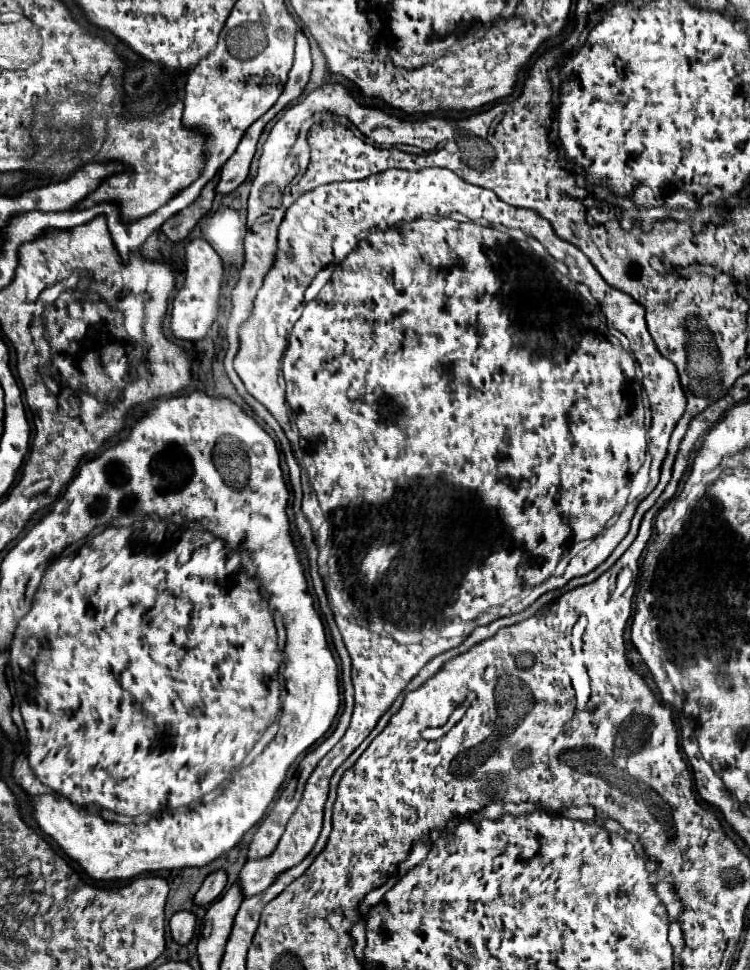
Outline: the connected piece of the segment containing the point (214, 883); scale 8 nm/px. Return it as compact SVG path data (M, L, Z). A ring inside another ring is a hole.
M218 869L218 871L210 873L210 875L204 879L204 883L202 883L202 887L198 889L194 901L196 901L198 905L212 903L212 901L216 901L216 899L222 895L224 887L226 887L226 871L224 871L224 869Z

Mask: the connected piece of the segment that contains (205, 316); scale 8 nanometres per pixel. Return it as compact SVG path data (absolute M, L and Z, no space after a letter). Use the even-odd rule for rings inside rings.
M192 239L186 245L186 281L182 291L174 297L172 309L172 331L178 339L200 341L206 337L210 327L214 325L218 311L220 311L220 291L224 281L224 265L214 247L206 239Z

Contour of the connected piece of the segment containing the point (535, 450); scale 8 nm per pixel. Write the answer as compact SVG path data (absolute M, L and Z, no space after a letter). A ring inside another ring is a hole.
M388 169L388 171L382 171L382 173L376 173L376 175L370 175L370 177L368 177L368 179L366 179L366 181L354 181L354 183L348 183L348 181L346 181L346 183L344 183L344 181L342 181L342 183L328 183L328 185L320 185L320 187L316 187L316 189L312 189L312 191L308 191L308 193L304 193L304 195L302 195L302 197L298 197L298 199L296 199L296 201L294 201L294 203L292 203L292 205L290 205L290 207L288 207L288 211L286 211L286 217L284 217L284 221L282 221L282 225L280 225L280 231L278 231L278 255L276 255L276 261L274 261L274 267L272 267L272 269L270 269L270 271L268 271L268 275L266 275L266 281L264 281L264 285L262 285L262 289L260 289L260 291L258 291L258 295L256 295L256 301L254 301L254 311L252 311L252 317L250 317L250 319L248 319L248 323L246 323L246 325L244 325L244 329L242 329L242 333L240 333L240 351L238 351L238 355L236 355L236 359L234 359L234 369L236 369L236 373L238 373L238 377L240 377L240 379L242 379L242 383L244 383L244 385L246 385L246 389L248 389L248 391L250 391L250 393L252 393L252 397L254 397L254 399L256 399L256 401L260 401L260 403L262 403L262 405L264 405L264 407L266 407L266 409L268 409L268 411L270 411L270 413L272 413L272 415L274 415L274 417L276 417L276 419L278 419L278 423L280 423L280 427L282 427L282 429L284 429L284 433L286 433L286 437L288 437L288 441L290 441L290 445L291 445L291 446L292 446L292 449L293 449L293 452L294 452L294 455L295 455L295 456L296 456L296 458L297 458L297 459L298 459L298 458L301 458L301 457L302 457L302 459L299 459L299 462L302 462L302 463L299 463L299 464L300 464L300 468L301 468L301 482L302 482L302 488L303 488L303 497L302 497L302 513L304 513L304 515L306 515L306 519L308 519L308 521L310 521L310 525L312 525L312 531L314 531L314 533L316 533L316 532L318 532L318 530L319 530L319 529L318 529L318 525L322 525L322 511L324 511L324 515L326 515L326 521L328 521L328 523L330 523L330 557L328 557L328 563L326 563L326 567L328 567L328 569L326 569L326 579L324 579L324 581L326 581L326 585L328 585L328 589L330 589L330 591L328 591L328 593L330 593L330 595L332 595L332 597L330 597L330 608L331 608L331 610L332 610L332 612L333 612L333 616L334 616L334 619L335 619L335 622L336 622L336 625L338 625L338 629L340 629L340 633L342 633L342 639L344 639L344 645L346 645L346 649L348 649L348 653L350 653L350 659L352 659L352 683L354 683L354 709L353 709L353 713L352 713L352 721L350 721L350 727L348 727L348 731L346 731L346 733L344 733L344 737L342 737L342 739L340 739L340 741L338 741L338 743L336 743L336 745L334 745L334 747L332 747L332 749L330 749L330 751L328 751L328 753L326 753L326 755L324 755L324 759L322 759L322 761L320 761L320 763L318 763L318 765L316 765L316 769L314 769L314 771L312 771L312 773L310 773L310 777L308 777L308 781L306 781L306 787L304 787L304 793L302 793L302 799L300 799L300 805L298 805L298 811L296 811L296 813L294 813L294 817L290 817L290 821L288 821L288 825L286 825L286 831L284 831L284 835L282 835L282 839L280 839L280 843L278 843L278 847L276 847L276 851L274 851L274 853L272 853L272 855L270 855L270 857L266 857L266 859L260 859L260 861L246 861L246 865L244 865L244 869L242 869L242 871L240 871L240 887L242 887L242 891L244 891L244 895L246 895L246 897L250 897L250 895L256 895L256 893L260 893L260 891L262 891L262 889L266 889L266 887L268 887L268 885L270 885L270 883L272 883L272 881L274 881L274 877L276 877L276 875L278 875L278 873L282 873L282 871L286 871L286 869L290 869L290 867L294 867L294 865L298 865L298 863L300 863L300 861L302 861L302 859L304 859L304 857L306 857L306 855L308 855L308 853L310 853L310 849L312 849L312 847L314 847L314 841L316 841L316 839L318 839L318 833L320 833L320 829L322 829L322 811L324 811L324 803L326 803L326 799L328 799L328 783L330 783L330 777L332 777L332 775L334 775L334 771L336 771L336 769L338 769L338 767L340 767L340 765L342 765L342 763L344 763L344 761L346 761L346 759L348 759L348 757L350 757L350 755L352 755L352 751L354 751L354 749L356 749L356 747L358 747L358 745L360 745L360 743L362 743L362 741L364 741L364 739L366 739L366 737L368 737L368 735L370 735L370 731L372 731L372 729L374 729L374 727L376 727L376 723L378 723L378 719L380 719L380 717L382 717L382 715L384 715L384 713L386 713L386 711L388 711L388 707L390 707L390 705L392 705L392 703L394 703L394 699L396 699L396 697L398 697L398 695L400 695L400 691L402 691L402 689L404 689L404 687L406 687L406 685L408 685L408 681L410 681L410 679L412 679L412 677L414 677L414 675L416 675L416 673L418 673L418 671L420 671L420 669L422 669L422 667L424 667L424 665L426 665L426 663L428 663L428 661L430 661L430 659L432 659L432 657L436 657L436 655L440 655L440 653L442 653L442 651L446 651L446 649L440 649L440 643L442 643L442 641L438 641L438 639L454 639L454 641L452 641L452 643L456 643L456 639L458 639L458 643L462 643L462 641L464 641L464 639L466 639L466 637L468 637L468 635L470 635L470 633L472 633L472 631L466 631L466 629L470 629L470 627L472 627L472 623L474 623L474 621L476 621L476 619L478 619L478 617L480 617L480 615L484 615L484 613L488 613L488 609L492 609L492 613L490 613L490 617L482 617L482 621L495 621L495 620L496 620L496 619L499 619L499 618L502 618L502 617L506 617L506 615L512 615L512 613L518 613L518 611L522 611L522 609L526 609L526 607L528 607L528 605L530 605L530 603L534 603L534 601L536 601L536 599L538 599L538 597L540 597L540 595L542 595L542 593L548 593L548 591L554 591L554 589L560 589L560 587L564 587L564 585L566 585L566 583L568 583L568 581L570 581L570 579L572 579L572 577L580 577L580 575L586 575L586 573L590 573L590 571L592 571L592 569L594 569L594 567L598 567L598 565L600 565L600 563L602 563L602 561L604 561L604 559L606 559L606 557L608 557L608 555L610 555L610 553L612 553L612 551L614 551L614 547L616 547L616 545L618 545L618 543L620 543L620 541L622 541L622 539L624 539L624 535L626 535L626 533L628 533L628 527L630 527L630 521L632 521L632 518L633 518L633 517L634 517L634 513L635 513L635 511L636 511L636 508L637 508L637 506L638 506L638 504L639 504L639 503L640 503L640 502L641 502L641 501L642 501L642 500L643 500L643 499L644 499L644 498L645 498L645 497L647 497L647 496L648 496L648 495L649 495L649 494L650 494L650 493L651 493L651 492L652 492L652 491L653 491L653 490L654 490L654 488L655 488L655 487L656 487L656 485L657 485L657 483L658 483L658 469L660 469L660 465L662 465L662 457L664 457L664 455L666 455L666 447L668 447L668 439L670 439L670 433L672 433L672 429L674 429L674 425L676 425L676 421L678 421L678 419L680 419L680 417L682 417L682 413L684 413L684 409L686 409L686 393L684 393L684 389L682 389L682 385L680 385L680 377L678 377L678 371L676 371L676 365L674 365L674 363L672 363L672 361L668 361L668 359L664 359L664 357L662 357L662 355L660 355L660 351L658 351L658 349L656 349L656 345L654 345L654 341L652 341L652 337L650 337L650 333L648 333L648 329L646 329L646 321L644 321L644 307L642 307L642 305L640 305L640 303L638 303L638 301L634 301L634 299L632 299L632 297L630 297L630 295L626 295L626 293L622 293L622 291L618 291L618 289L614 289L614 287L610 287L610 285L608 285L608 283L606 283L606 281L604 281L604 279L602 279L602 275L598 275L598 271L596 271L596 269L594 269L594 265L592 265L592 263L590 263L590 261L588 261L588 257L586 257L586 255L584 255L584 253L582 253L582 251L580 251L580 249L578 249L578 247L574 247L574 245L572 245L572 243L568 243L568 241L564 241L564 239L560 239L560 237L558 237L558 235L556 235L556 233L554 233L554 229L552 229L552 225L550 225L550 223L548 223L548 221L546 221L546 219L542 219L542 217L538 217L538 215L536 215L536 213L534 213L534 211L528 211L528 209L516 209L516 207L512 207L512 205L506 205L506 203L504 203L504 201L500 201L500 199L498 199L498 197L496 197L496 195L494 195L494 193L492 193L492 191L486 191L486 189L482 189L482 187L478 187L478 185L470 185L470 183L466 183L466 181L464 181L464 179L460 179L460 177L458 177L458 175L456 175L456 173L452 173L452 171L450 171L450 169L422 169L422 171L402 171L402 169ZM326 265L330 265L330 266L332 266L332 267L334 267L334 268L333 268L333 273L332 273L332 279L330 279L330 281L328 281L328 283L326 283L326 285L324 285L324 287L322 287L322 289L320 289L320 293L318 293L318 297L316 297L316 299L312 299L312 301L308 301L308 303L306 303L306 305L304 305L304 291L306 291L306 287L308 287L308 285L310 285L310 281L312 281L312 279L314 279L314 277L316 277L316 273L318 273L318 271L322 271L322 269L324 269L324 267L326 267ZM600 312L601 312L601 313L604 313L604 315L606 315L606 323L608 323L608 325L612 325L612 327L616 327L616 329L618 329L618 331L620 331L620 333L624 333L624 335L626 335L626 337L628 337L628 341L630 341L630 347L632 347L632 353L634 353L634 359L636 359L636 361L638 361L638 365L634 365L634 359L632 359L632 357L630 357L630 353L626 353L626 351L624 351L624 349L622 349L622 345L620 345L620 341L618 341L618 339L616 339L616 337L614 337L614 335L610 335L610 333L608 333L608 327L606 327L606 323L604 323L604 321L602 321L602 315L600 315ZM446 511L464 511L464 513L466 513L466 517L464 517L464 519L462 519L462 517L460 517L460 521L454 521L454 519L452 519L452 521L450 521L450 519L446 519ZM478 519L484 519L484 525L480 525L480 523L478 523ZM358 541L362 541L362 545L370 545L370 543L382 543L382 541L396 541L396 543L398 543L398 545L400 545L400 553L398 553L398 561L394 561L394 565L396 565L396 569L394 569L394 579L390 579L390 581L376 581L376 583L370 583L370 585L368 585L368 583L366 583L366 581L364 581L364 579L360 579L360 575L358 575L358 573L352 573L352 571L350 571L350 569L352 569L352 563L354 563L354 555L356 555L356 545L358 545ZM534 585L536 585L536 586L538 586L538 589L530 589L530 591L528 591L528 595L526 595L526 597L524 597L524 599L522 599L522 595L523 595L523 591L524 591L524 590L525 590L525 589L527 589L527 588L533 588L533 587L534 587ZM452 625L456 625L456 629L454 629L454 631L452 631L452 629L450 629L450 627L452 627Z

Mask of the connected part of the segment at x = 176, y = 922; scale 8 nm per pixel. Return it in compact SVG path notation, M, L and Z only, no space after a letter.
M178 911L172 915L170 931L174 941L178 941L180 945L190 943L190 939L194 937L194 929L196 929L196 915L192 911Z

